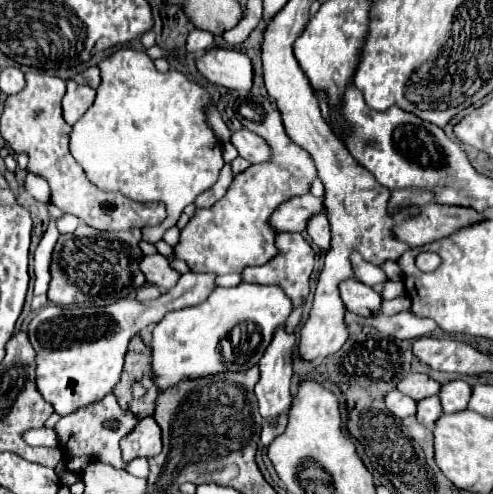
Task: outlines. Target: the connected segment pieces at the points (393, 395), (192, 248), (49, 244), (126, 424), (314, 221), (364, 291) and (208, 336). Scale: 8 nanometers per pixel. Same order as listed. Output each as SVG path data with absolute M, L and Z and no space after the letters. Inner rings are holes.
M394 389L394 391L390 391L388 395L386 395L386 407L388 407L388 411L392 413L392 415L396 415L396 417L400 417L400 419L404 419L404 417L408 417L408 415L414 415L416 413L416 401L412 399L412 397L406 397L404 393L400 393L398 389Z
M250 95L238 97L234 113L248 131L258 133L270 145L270 161L251 165L244 173L236 175L228 193L212 209L196 209L196 215L182 229L174 255L184 259L192 271L200 273L242 273L248 265L264 265L270 261L278 251L278 247L274 247L278 231L270 229L270 213L274 213L282 201L310 193L310 187L318 177L312 157L286 135L280 111L270 99Z
M54 221L48 225L36 253L34 253L34 273L38 283L34 283L34 295L46 293L48 285L50 285L50 265L52 265L52 253L54 253L54 245L58 241L60 233L54 225Z
M110 395L110 397L104 397L102 401L96 401L94 405L86 405L86 409L76 409L68 417L62 417L56 423L56 433L60 435L60 447L62 447L64 455L68 455L68 453L87 455L94 457L97 461L124 470L127 462L122 459L120 439L126 435L126 431L133 429L136 424L135 416L128 411L122 411L116 403L116 397ZM86 442L89 442L88 447Z
M316 215L308 221L308 233L322 251L330 249L330 223L324 215Z
M346 279L340 285L340 297L346 305L348 311L358 313L362 317L370 317L376 315L380 309L380 293L376 293L374 289L370 289L368 285L356 281L356 279Z
M240 283L236 287L216 287L204 303L168 313L152 331L152 371L154 371L156 385L162 391L166 391L168 387L176 385L182 379L196 379L196 377L220 373L226 369L230 369L230 371L250 369L252 365L256 365L260 361L260 357L266 351L266 347L270 345L276 329L280 329L286 323L292 309L294 309L294 305L292 305L290 297L286 297L284 289L278 289L278 285ZM234 327L240 329L238 343L236 343L236 339L232 341L232 329ZM222 341L230 341L228 343L232 349L230 353L222 351Z

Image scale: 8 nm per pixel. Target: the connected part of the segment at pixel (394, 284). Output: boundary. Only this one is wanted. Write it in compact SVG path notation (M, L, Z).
M386 281L384 289L382 289L384 299L394 299L394 297L398 297L402 293L404 293L404 283L402 281Z

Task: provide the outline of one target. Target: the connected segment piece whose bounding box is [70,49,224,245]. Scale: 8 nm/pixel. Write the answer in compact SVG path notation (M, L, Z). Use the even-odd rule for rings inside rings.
M120 49L98 67L102 71L102 85L98 87L96 101L72 127L70 153L76 157L78 165L82 165L86 177L102 191L120 191L140 203L166 205L166 221L142 229L142 239L154 245L162 241L164 233L178 223L184 207L194 203L200 193L208 191L218 181L220 169L224 167L222 143L208 123L206 107L212 99L204 87L190 81L176 69L158 73L152 59L140 51Z

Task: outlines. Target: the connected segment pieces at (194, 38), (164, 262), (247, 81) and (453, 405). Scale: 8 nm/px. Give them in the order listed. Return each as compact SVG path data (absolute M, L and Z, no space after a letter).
M192 27L190 33L188 33L188 41L186 41L186 49L196 53L196 51L206 51L214 41L214 35L208 33L208 31L202 31L202 29L196 29Z
M156 253L156 255L144 255L144 259L140 263L140 269L146 275L146 281L150 285L160 287L162 291L172 289L178 283L178 277L180 277L180 273L176 269L172 269L168 265L168 259L162 257L160 253Z
M212 47L196 59L196 69L214 85L248 93L252 87L250 59L228 47Z
M450 381L442 385L438 397L440 397L444 413L456 413L466 409L470 393L472 393L472 387L466 381Z

